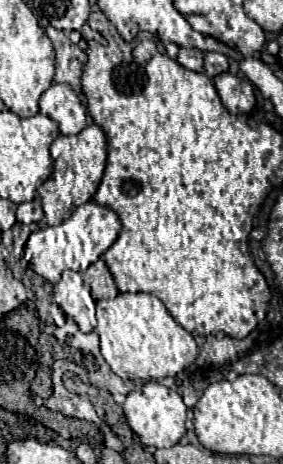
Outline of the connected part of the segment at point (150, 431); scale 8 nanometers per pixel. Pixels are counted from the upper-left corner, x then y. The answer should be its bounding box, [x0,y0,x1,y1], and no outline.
[122,382,186,448]

